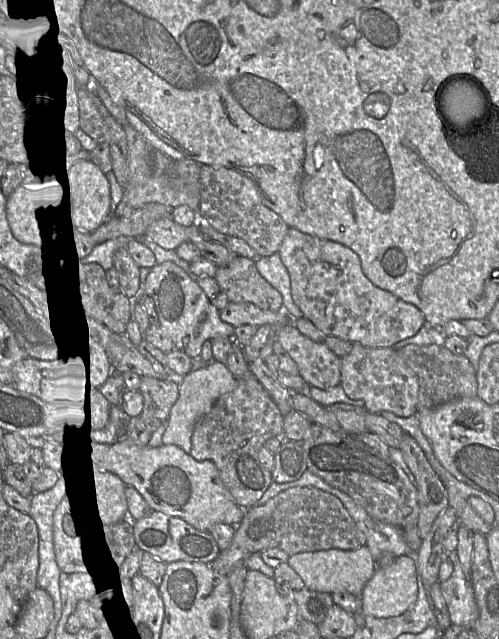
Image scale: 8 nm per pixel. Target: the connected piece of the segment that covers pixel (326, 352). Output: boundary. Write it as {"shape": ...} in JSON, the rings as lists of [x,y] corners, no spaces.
{"shape":[[[293,323],[279,327],[277,341],[297,365],[299,375],[309,386],[328,389],[340,383],[340,358],[323,342],[316,342],[303,335]]]}

